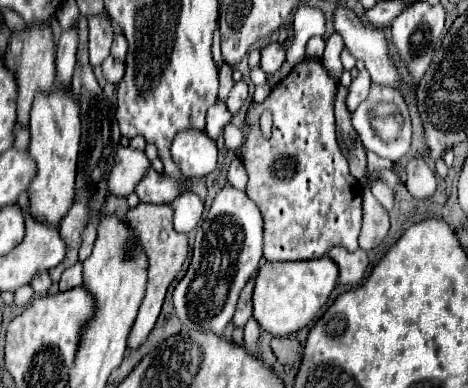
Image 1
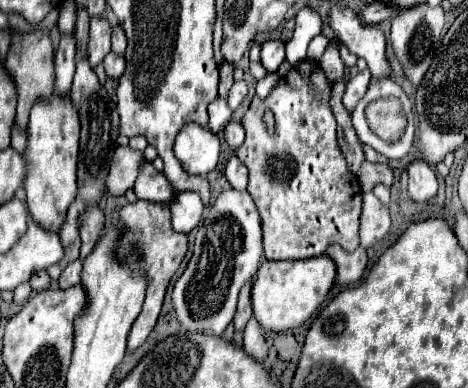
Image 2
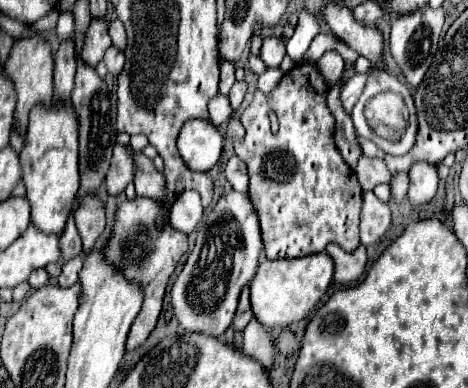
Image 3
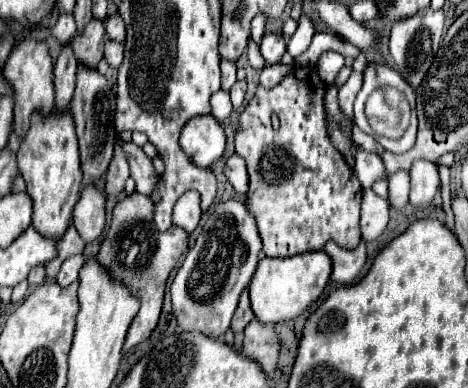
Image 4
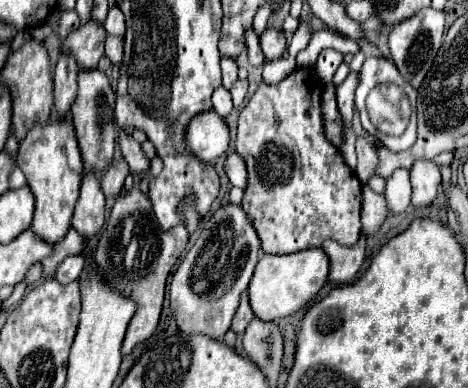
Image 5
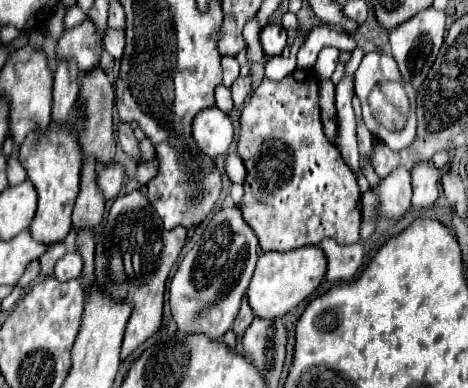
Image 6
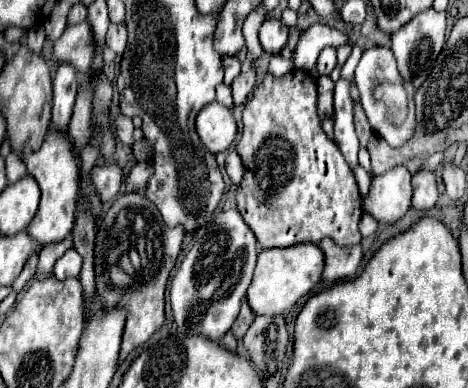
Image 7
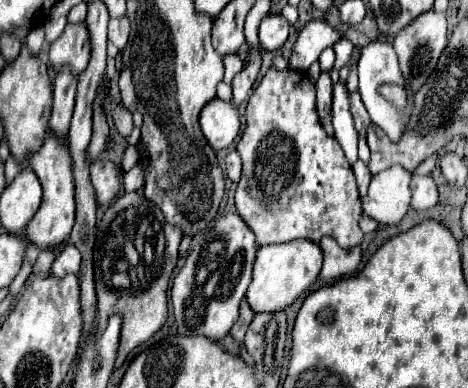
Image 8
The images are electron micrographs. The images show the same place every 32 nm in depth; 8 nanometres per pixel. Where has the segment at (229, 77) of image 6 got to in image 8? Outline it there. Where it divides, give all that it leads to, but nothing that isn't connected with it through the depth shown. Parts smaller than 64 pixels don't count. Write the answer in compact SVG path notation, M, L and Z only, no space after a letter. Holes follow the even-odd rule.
M232 54L232 56L226 56L224 58L224 66L226 66L226 74L224 74L224 82L230 84L232 78L242 70L242 60L238 58L238 54Z

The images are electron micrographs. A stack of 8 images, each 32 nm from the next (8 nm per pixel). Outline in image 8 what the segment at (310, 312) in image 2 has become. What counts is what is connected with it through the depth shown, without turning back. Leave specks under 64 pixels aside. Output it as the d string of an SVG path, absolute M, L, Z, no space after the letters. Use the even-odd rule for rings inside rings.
M298 240L292 244L272 244L258 248L256 264L254 264L254 276L252 284L248 288L248 304L250 308L258 312L282 312L290 308L300 294L304 294L320 276L322 270L322 252L318 244L312 244L310 240Z

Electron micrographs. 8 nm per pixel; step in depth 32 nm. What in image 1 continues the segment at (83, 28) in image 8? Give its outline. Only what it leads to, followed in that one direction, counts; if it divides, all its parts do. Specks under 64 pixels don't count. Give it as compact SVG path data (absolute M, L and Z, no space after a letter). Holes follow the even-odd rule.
M90 16L88 30L90 30L90 64L100 66L110 54L114 28L110 20L106 20L106 16Z

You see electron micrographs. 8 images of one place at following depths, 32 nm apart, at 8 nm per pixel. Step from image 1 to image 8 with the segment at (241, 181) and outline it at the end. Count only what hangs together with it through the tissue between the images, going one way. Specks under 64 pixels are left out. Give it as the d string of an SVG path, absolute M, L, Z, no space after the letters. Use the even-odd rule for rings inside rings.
M232 150L228 156L226 156L226 172L228 172L228 178L236 184L242 176L242 162L240 162L240 156L236 150Z

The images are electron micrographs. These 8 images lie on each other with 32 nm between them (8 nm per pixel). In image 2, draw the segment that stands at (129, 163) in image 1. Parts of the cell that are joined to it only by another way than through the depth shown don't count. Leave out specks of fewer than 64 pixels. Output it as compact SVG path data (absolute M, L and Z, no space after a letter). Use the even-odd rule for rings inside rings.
M118 146L112 158L112 168L106 180L108 192L112 196L124 196L130 188L134 188L140 168L146 164L146 158L142 152L132 150L130 146Z

